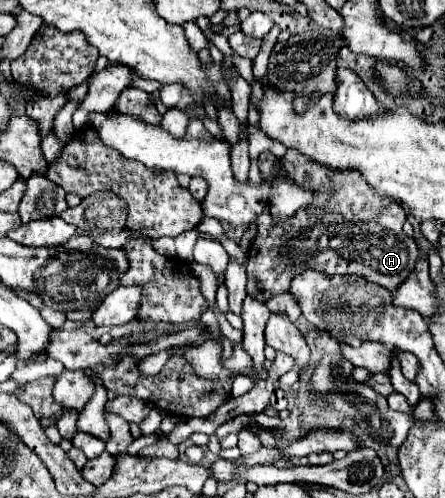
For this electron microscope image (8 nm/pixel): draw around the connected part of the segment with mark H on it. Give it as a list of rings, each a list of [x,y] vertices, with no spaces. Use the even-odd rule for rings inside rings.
[[[288,148],[282,156],[282,162],[286,162],[286,170],[294,174],[296,182],[302,182],[302,186],[310,186],[312,190],[326,190],[326,186],[338,186],[338,194],[334,194],[334,202],[326,206],[326,210],[300,210],[294,218],[286,222],[270,222],[270,214],[262,214],[258,218],[258,232],[248,252],[248,294],[252,294],[256,300],[268,300],[276,294],[288,292],[290,278],[294,274],[300,274],[306,268],[314,268],[326,274],[358,274],[364,276],[368,282],[380,284],[388,290],[396,290],[406,278],[416,270],[418,262],[418,244],[414,238],[408,238],[402,232],[402,224],[406,220],[406,212],[402,206],[386,196],[380,196],[358,170],[332,170],[330,166],[324,166],[320,162],[314,162],[306,156],[302,156],[298,150]]]

